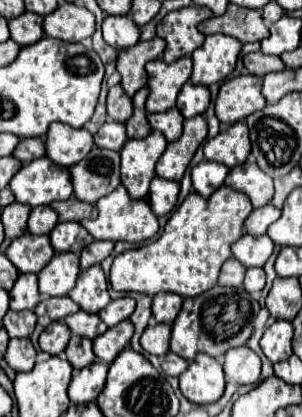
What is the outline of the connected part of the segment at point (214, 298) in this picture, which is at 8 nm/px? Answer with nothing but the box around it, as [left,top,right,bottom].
[170,286,260,362]

